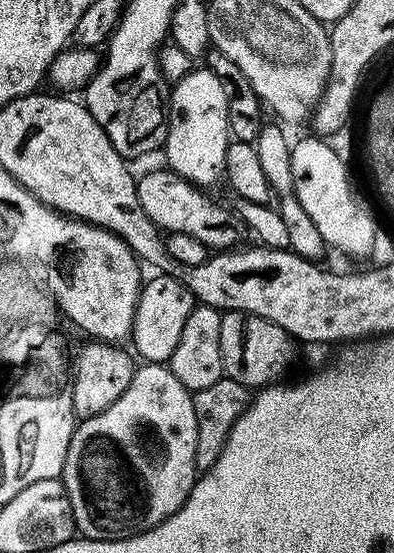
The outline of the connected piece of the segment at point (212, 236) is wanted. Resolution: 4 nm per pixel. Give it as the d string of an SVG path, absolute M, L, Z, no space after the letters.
M169 167L150 169L137 178L140 207L144 207L144 215L152 219L152 223L163 231L196 235L211 250L221 251L239 244L243 226L237 216L218 201L209 197L209 192L199 186L185 181L182 176Z

